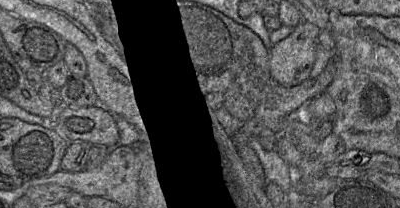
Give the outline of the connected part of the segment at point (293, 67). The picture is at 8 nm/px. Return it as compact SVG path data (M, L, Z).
M302 21L294 27L292 33L274 45L270 50L270 73L272 78L280 85L291 87L310 78L316 59L318 36L320 29L313 23Z

